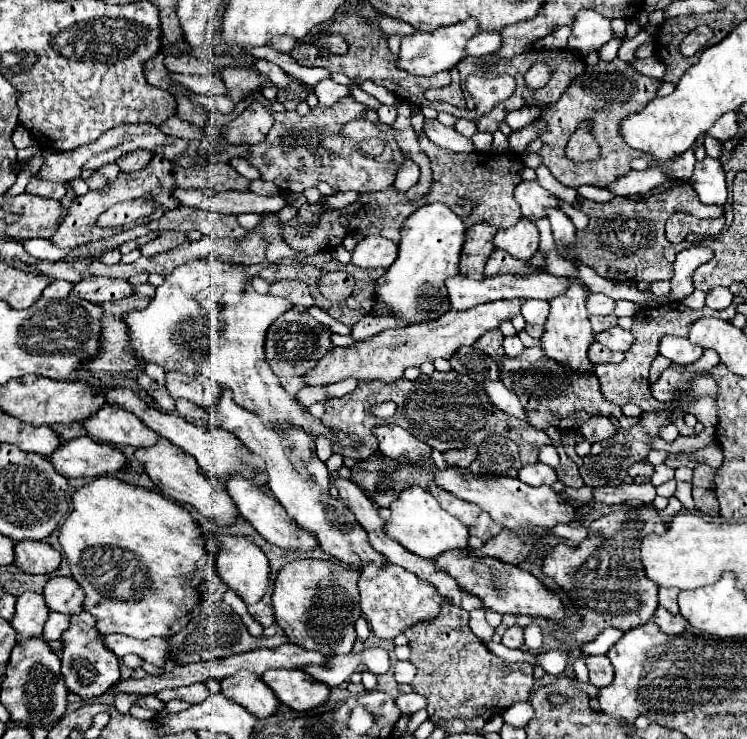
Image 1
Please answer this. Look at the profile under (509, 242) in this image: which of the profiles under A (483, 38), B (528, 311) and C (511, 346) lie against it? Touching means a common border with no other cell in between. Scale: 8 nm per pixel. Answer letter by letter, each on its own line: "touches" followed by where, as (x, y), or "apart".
A: apart
B: apart
C: apart

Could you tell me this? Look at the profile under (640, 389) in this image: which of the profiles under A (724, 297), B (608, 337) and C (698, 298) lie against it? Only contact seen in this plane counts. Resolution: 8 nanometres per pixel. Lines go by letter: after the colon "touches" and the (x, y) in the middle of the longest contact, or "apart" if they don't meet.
A: touches (717, 309)
B: touches (631, 343)
C: touches (691, 307)

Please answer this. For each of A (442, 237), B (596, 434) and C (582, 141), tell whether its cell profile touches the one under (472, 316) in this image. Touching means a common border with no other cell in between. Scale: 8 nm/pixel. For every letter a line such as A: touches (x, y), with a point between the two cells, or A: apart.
A: touches (430, 320)
B: apart
C: apart

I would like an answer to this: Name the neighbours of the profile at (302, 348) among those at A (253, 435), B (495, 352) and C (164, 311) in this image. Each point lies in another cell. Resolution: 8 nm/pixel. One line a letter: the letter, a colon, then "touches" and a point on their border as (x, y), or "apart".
A: apart
B: apart
C: touches (265, 341)

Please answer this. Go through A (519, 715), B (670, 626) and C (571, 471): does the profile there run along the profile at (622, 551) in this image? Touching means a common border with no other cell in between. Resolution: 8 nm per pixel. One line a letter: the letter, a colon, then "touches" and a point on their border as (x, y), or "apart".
A: apart
B: touches (654, 612)
C: apart

